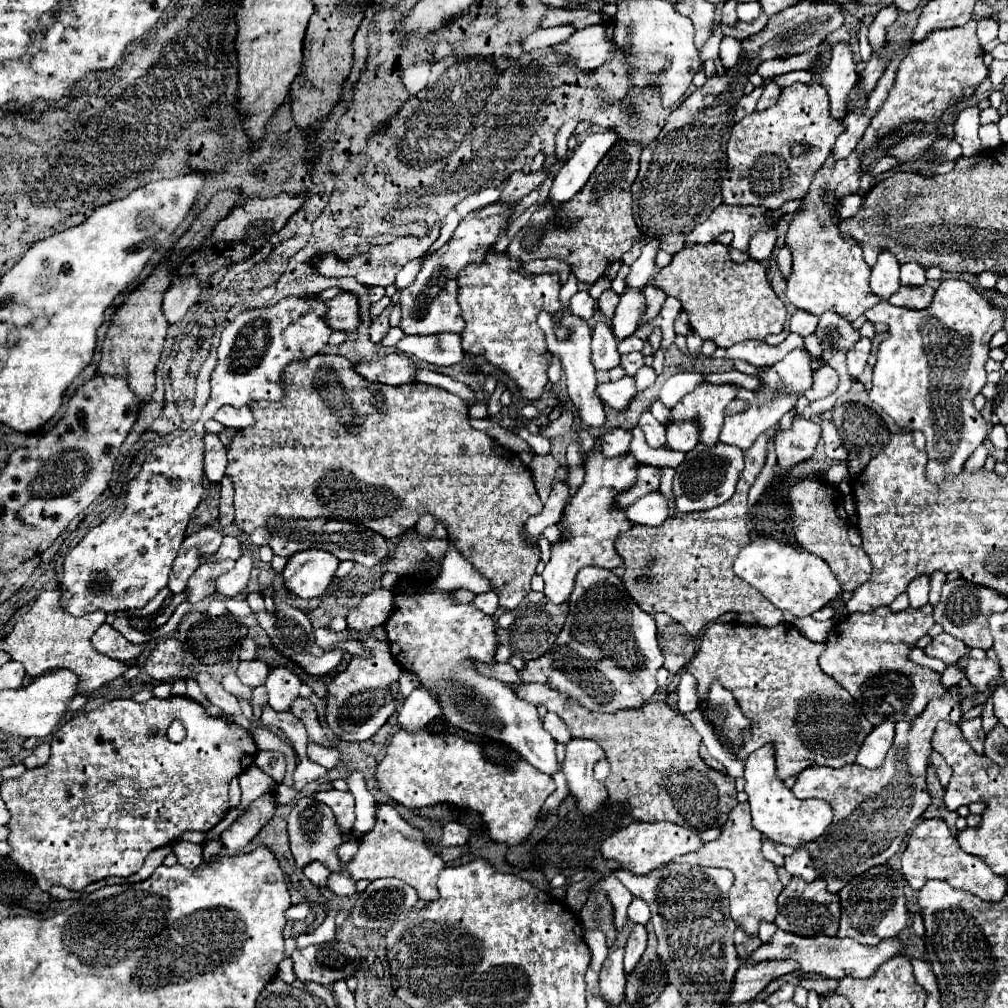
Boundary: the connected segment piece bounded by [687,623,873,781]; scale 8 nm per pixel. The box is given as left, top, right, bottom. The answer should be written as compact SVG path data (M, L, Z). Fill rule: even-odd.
M723 623L709 625L703 633L703 641L695 659L689 663L687 671L699 683L699 709L707 711L707 695L713 681L719 681L725 689L733 691L743 715L751 721L751 725L741 733L743 743L733 747L731 753L739 761L747 761L749 753L773 743L775 747L775 765L777 777L781 781L799 775L803 769L811 765L825 767L845 767L855 763L857 751L863 739L871 733L873 725L865 719L863 711L857 707L857 701L829 675L825 675L817 663L819 655L825 651L825 643L813 643L805 635L797 631L795 625L779 623L777 627L757 627L757 625L739 625L739 623Z

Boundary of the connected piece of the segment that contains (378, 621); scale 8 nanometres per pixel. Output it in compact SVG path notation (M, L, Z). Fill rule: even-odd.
M375 589L365 599L349 611L347 623L355 631L369 631L375 625L383 625L387 621L387 611L391 611L393 593L387 589Z

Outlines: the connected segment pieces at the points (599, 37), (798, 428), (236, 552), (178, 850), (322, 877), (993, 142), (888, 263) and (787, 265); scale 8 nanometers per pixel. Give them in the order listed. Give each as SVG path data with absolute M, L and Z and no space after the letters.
M603 23L579 29L571 39L555 45L553 49L569 59L575 67L597 69L605 61L613 59L615 51L621 49L613 37L607 37L607 29L609 27L605 27Z
M795 417L789 431L781 431L775 437L777 463L781 469L799 465L801 461L811 459L817 441L821 437L821 427L803 417Z
M223 537L223 545L221 549L211 555L211 557L205 557L201 559L201 563L207 563L207 561L217 561L217 559L239 559L243 555L241 551L241 543L235 539L235 537Z
M177 841L173 845L173 853L177 855L177 863L185 869L197 869L203 861L203 845L189 843L189 841Z
M311 861L309 865L303 867L303 873L309 881L313 881L315 885L325 885L327 877L331 875L331 871L321 863L321 861Z
M985 123L985 125L981 125L981 129L979 129L979 139L981 139L983 149L987 149L987 151L997 149L997 147L1001 145L1001 137L999 137L997 123Z
M881 249L877 263L871 271L871 291L883 299L889 299L899 287L899 261L893 253Z
M787 247L779 249L779 253L777 253L777 265L779 265L781 277L787 281L789 275L791 275L791 255L789 255L789 249Z

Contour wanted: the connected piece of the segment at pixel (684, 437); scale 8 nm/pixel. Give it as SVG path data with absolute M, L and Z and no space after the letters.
M671 423L667 425L667 447L673 451L691 451L699 443L697 427L693 423Z

